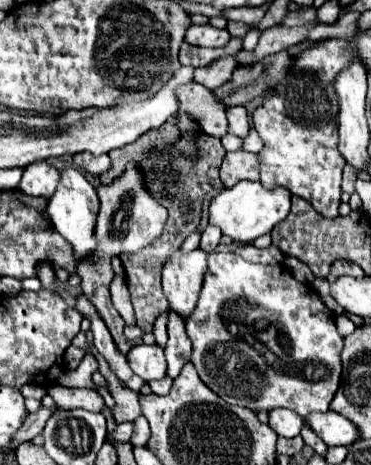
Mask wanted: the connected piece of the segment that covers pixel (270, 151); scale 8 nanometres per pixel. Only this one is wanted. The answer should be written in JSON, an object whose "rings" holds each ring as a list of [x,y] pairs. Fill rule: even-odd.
{"rings":[[[327,39],[317,43],[313,49],[301,53],[301,63],[297,63],[297,71],[293,71],[293,79],[285,83],[285,87],[277,87],[277,95],[273,99],[265,99],[253,113],[253,127],[263,139],[261,159],[261,183],[265,187],[285,187],[293,195],[307,199],[323,217],[337,217],[337,209],[341,203],[341,173],[345,159],[337,147],[337,95],[333,91],[333,79],[341,67],[345,67],[345,47],[343,39]]]}

